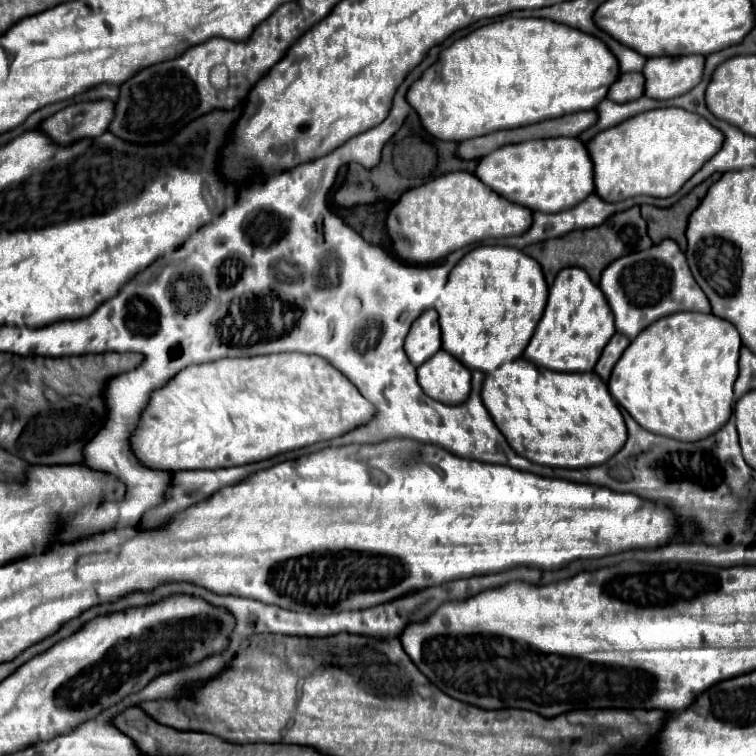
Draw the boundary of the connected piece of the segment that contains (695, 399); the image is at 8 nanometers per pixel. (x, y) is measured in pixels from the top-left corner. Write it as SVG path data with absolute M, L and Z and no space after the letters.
M674 313L652 323L628 345L612 369L608 389L644 429L678 441L698 441L720 429L732 415L732 385L738 377L740 347L740 335L726 319L704 313Z

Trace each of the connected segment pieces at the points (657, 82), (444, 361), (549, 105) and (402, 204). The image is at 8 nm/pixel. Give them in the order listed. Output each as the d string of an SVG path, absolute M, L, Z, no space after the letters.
M650 57L644 65L644 77L648 81L646 97L672 99L694 89L704 75L706 57Z
M444 349L418 367L418 381L424 393L446 405L464 403L472 389L470 369Z
M508 17L454 41L408 89L408 103L418 111L422 127L436 139L466 141L500 129L540 123L568 113L594 109L618 79L620 65L608 45L588 33L548 19Z
M456 171L406 191L390 209L386 225L398 259L414 265L428 265L442 261L448 253L484 237L512 237L526 233L532 225L532 211L500 197L476 175Z

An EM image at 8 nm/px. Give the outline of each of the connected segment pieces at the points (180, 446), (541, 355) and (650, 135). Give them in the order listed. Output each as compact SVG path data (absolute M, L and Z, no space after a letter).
M278 353L220 359L190 365L188 369L182 369L164 389L152 393L152 401L142 413L138 429L132 435L132 449L144 465L174 473L186 469L236 467L342 437L344 433L366 425L374 413L374 405L360 395L358 387L324 357Z
M566 267L556 275L546 311L524 351L524 359L550 371L592 371L602 353L602 347L610 341L614 333L614 315L600 287L590 281L584 269Z
M664 107L638 113L616 127L610 127L598 133L588 143L588 153L592 153L592 163L596 163L596 193L606 201L622 201L636 195L650 195L650 197L670 197L680 191L684 181L692 177L692 173L704 167L704 161L720 149L724 143L724 133L710 125L698 113L688 113L678 107Z

